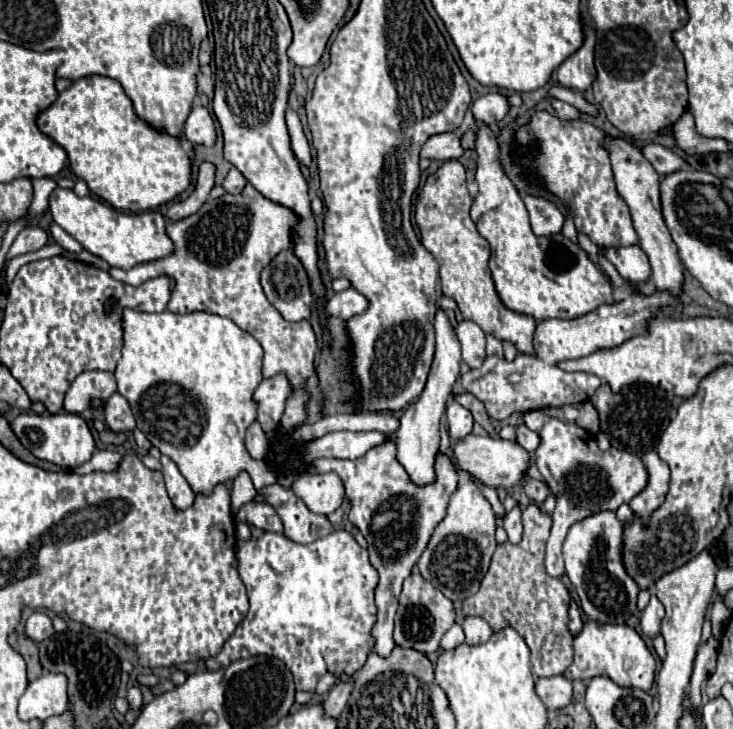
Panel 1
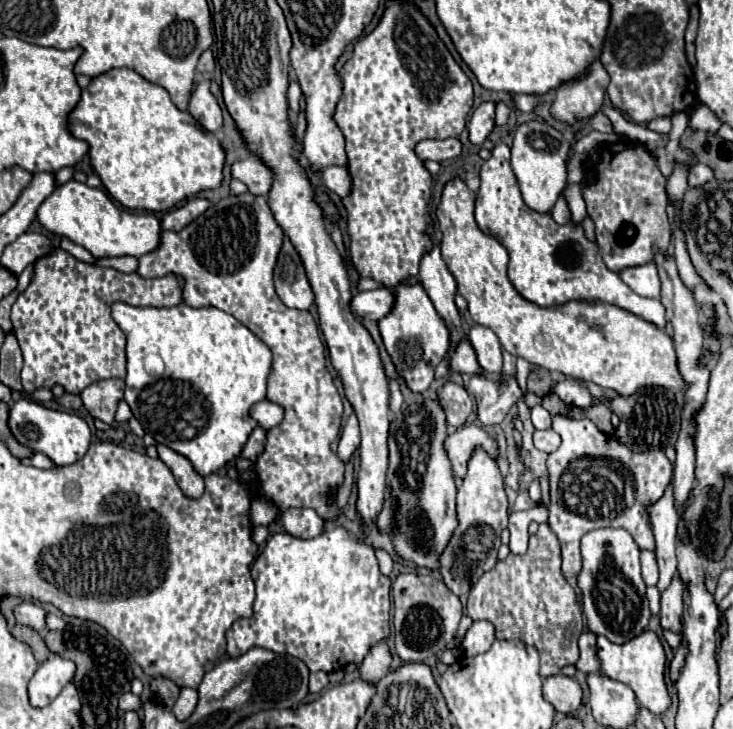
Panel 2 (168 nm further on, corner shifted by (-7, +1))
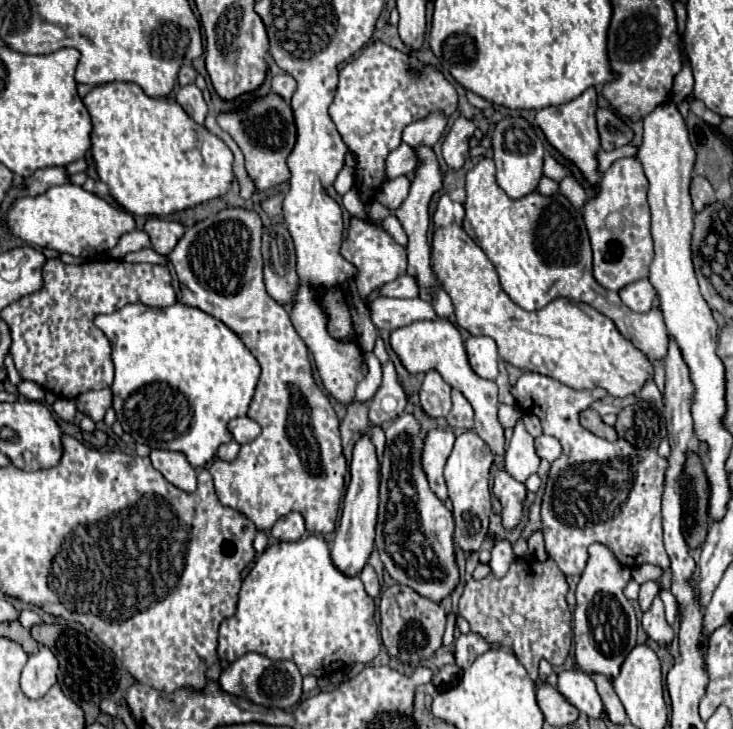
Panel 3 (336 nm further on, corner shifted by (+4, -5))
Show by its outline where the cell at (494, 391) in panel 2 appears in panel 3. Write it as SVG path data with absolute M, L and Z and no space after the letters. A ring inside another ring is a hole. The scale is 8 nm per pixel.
M453 390L451 398L453 398L453 408L447 414L449 426L459 430L473 430L473 406L469 404L469 400L465 400L465 396L459 390Z

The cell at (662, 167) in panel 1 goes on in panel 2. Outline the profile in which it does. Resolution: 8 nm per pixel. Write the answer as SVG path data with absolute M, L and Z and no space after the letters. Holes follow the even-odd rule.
M696 162L696 166L692 166L692 174L688 176L688 184L690 184L692 188L696 188L696 186L702 186L702 184L706 184L706 182L710 182L710 180L714 180L712 168L708 168L706 164Z

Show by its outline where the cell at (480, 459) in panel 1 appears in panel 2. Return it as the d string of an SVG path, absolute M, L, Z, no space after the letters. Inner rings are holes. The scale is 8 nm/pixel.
M466 424L466 426L458 428L454 434L446 436L444 450L446 450L446 456L452 464L452 472L456 478L464 478L466 462L472 456L472 450L476 446L484 446L484 450L488 450L488 454L492 454L492 458L498 458L496 442L484 432L482 426Z

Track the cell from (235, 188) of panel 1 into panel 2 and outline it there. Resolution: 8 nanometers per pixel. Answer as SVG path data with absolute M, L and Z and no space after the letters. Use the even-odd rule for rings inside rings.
M254 154L242 162L236 162L232 166L232 174L236 180L248 184L250 194L254 196L268 196L274 180L274 172Z

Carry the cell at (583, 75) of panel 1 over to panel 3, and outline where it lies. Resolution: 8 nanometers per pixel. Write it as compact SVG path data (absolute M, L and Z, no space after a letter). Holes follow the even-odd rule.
M587 88L579 98L565 102L561 106L547 106L541 108L535 116L537 124L545 132L549 144L553 144L559 152L563 152L583 174L591 184L597 184L597 160L595 152L599 148L599 136L595 113L597 110L597 92L595 88Z

